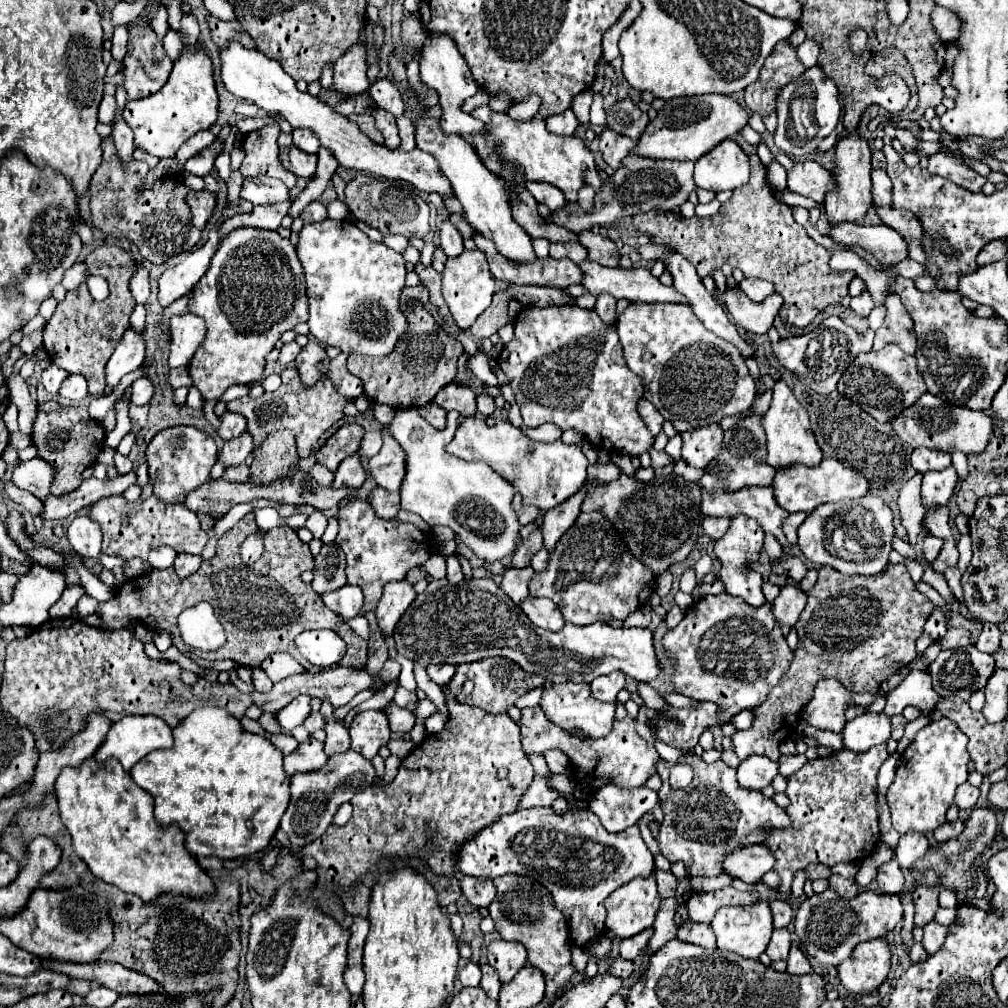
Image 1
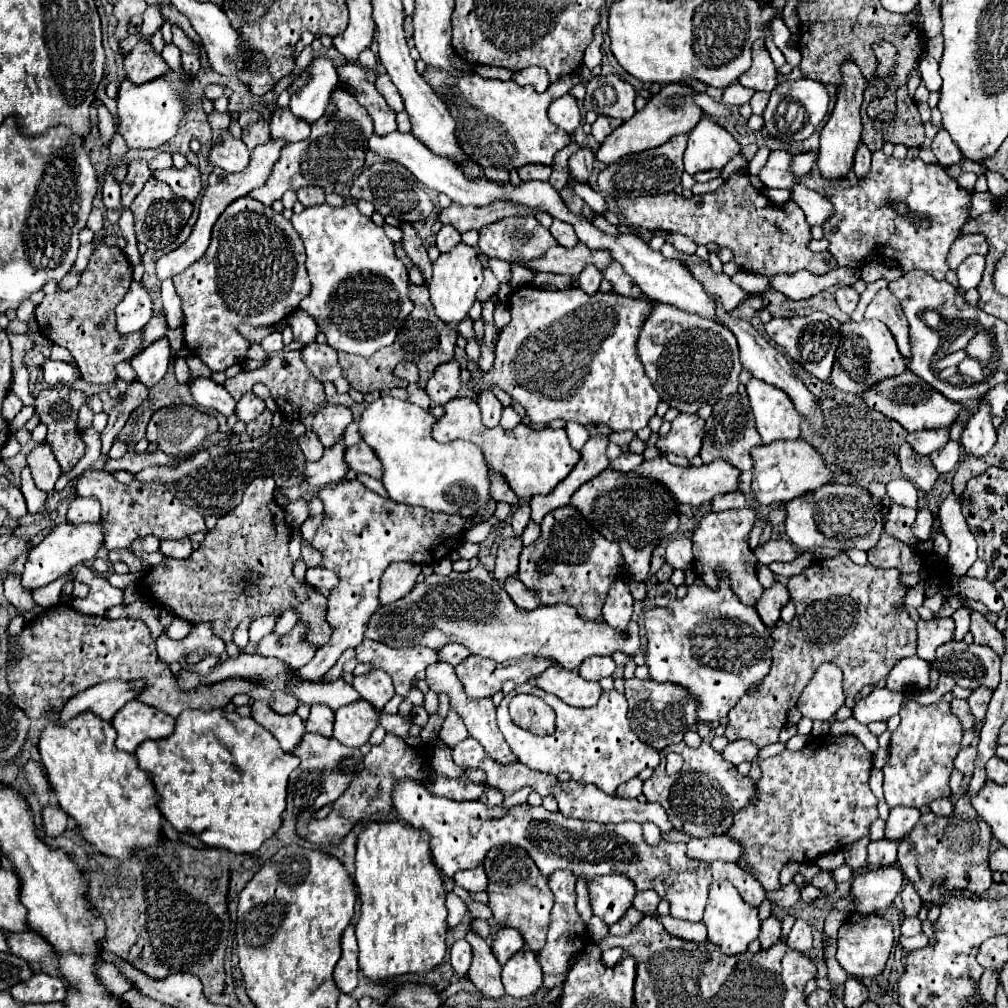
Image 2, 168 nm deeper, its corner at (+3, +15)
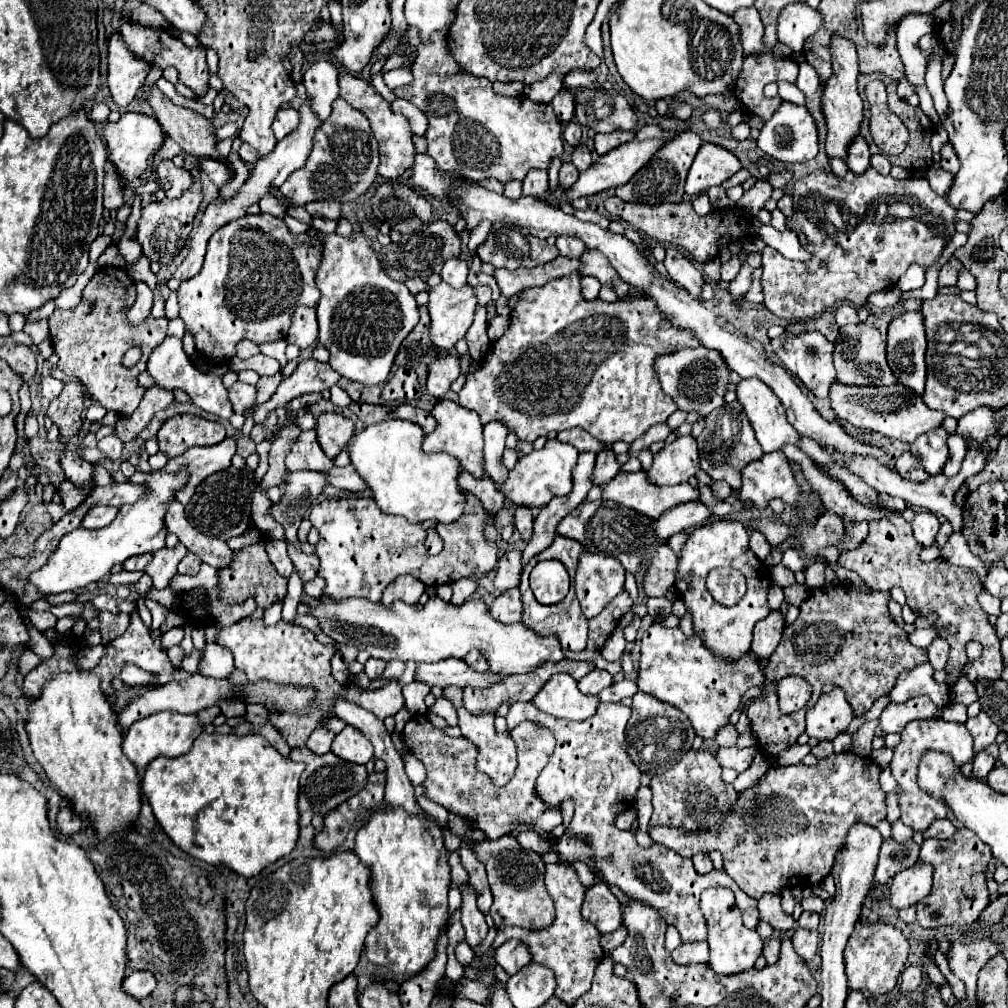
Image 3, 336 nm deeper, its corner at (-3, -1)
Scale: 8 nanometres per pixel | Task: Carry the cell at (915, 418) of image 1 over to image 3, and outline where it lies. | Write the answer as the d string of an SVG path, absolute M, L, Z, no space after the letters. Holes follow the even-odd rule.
M834 384L830 390L830 406L838 414L838 418L850 422L860 430L872 430L888 438L896 438L902 442L914 442L918 436L940 428L944 422L944 414L938 410L930 410L922 396L910 390L904 384L894 386L844 386Z

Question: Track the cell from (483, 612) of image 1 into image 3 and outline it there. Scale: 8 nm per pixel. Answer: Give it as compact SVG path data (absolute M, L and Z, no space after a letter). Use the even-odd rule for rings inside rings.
M432 596L426 606L416 604L392 604L392 608L382 608L382 604L372 604L362 598L350 598L350 600L324 600L320 598L320 608L312 608L312 614L320 620L322 630L334 638L338 644L354 646L356 650L366 650L372 658L380 660L400 660L400 662L438 662L446 658L464 658L470 650L478 650L490 664L490 670L494 674L526 674L538 668L540 664L552 660L558 662L564 658L564 650L560 646L560 640L556 636L538 636L534 630L530 630L524 624L502 624L490 616L488 606L480 598L472 598L464 602L462 606L454 606L450 602L444 602L440 596Z

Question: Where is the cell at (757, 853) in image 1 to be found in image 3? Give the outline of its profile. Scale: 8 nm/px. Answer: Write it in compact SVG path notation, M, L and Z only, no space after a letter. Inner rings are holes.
M696 854L692 856L692 862L694 862L694 868L700 872L700 874L708 874L714 866L712 866L712 860L708 858L708 854Z

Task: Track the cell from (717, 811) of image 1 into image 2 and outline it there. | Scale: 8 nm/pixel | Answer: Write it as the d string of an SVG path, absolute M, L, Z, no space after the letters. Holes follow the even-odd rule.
M684 742L672 744L662 752L662 762L658 772L644 780L644 796L648 802L658 802L674 828L678 832L686 832L690 836L708 838L722 836L732 826L732 816L744 808L746 804L756 802L754 782L748 776L736 772L732 764L728 764L720 752L716 752L708 742L702 742L698 748L688 748ZM670 752L678 752L684 758L682 770L676 776L666 774L666 756Z

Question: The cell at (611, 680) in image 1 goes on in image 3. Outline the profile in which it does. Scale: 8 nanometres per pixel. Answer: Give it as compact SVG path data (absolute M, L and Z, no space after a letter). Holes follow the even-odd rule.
M592 670L590 674L586 674L580 682L578 682L578 688L584 692L584 694L600 694L604 688L612 686L614 678L612 674L608 674L606 670Z

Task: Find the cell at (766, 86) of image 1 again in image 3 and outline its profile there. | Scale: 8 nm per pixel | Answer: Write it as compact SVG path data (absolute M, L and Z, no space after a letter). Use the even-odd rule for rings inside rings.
M786 81L778 82L778 95L783 101L789 101L799 106L805 105L805 96L797 88L796 84L788 83Z

